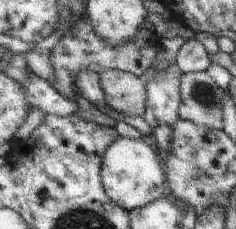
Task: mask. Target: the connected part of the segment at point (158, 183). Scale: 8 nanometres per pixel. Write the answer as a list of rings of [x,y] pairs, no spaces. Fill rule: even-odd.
[[[119,139],[107,153],[105,153],[105,163],[103,163],[103,185],[105,193],[121,205],[127,211],[135,209],[145,209],[151,203],[163,199],[169,191],[165,189],[165,173],[161,169],[163,163],[159,163],[157,153],[145,143],[143,139]]]

